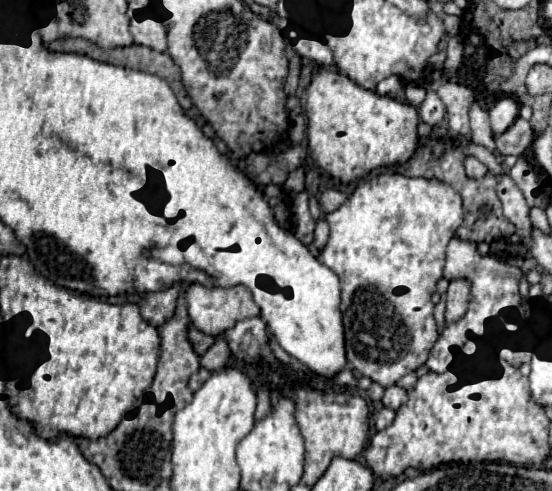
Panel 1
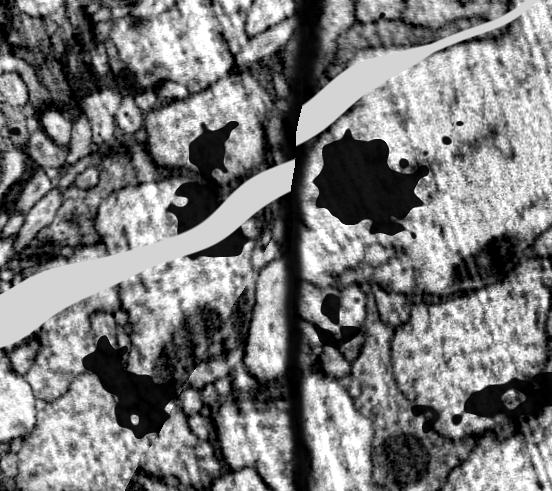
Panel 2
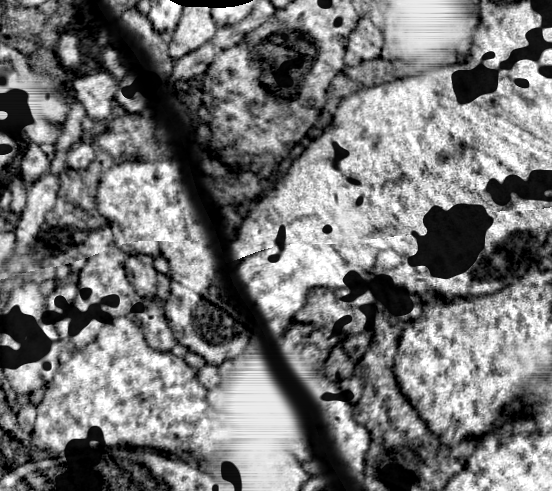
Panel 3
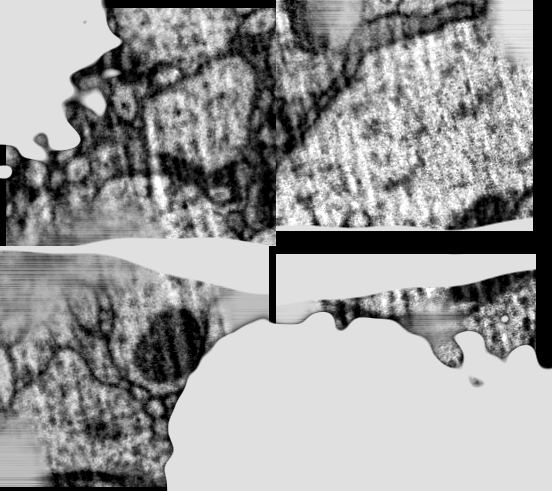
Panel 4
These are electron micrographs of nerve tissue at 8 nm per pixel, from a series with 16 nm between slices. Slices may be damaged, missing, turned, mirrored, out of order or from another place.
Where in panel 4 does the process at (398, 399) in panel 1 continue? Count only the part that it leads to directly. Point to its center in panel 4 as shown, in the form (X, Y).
(155, 406)

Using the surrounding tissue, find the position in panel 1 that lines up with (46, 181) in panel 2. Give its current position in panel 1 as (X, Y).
(515, 168)

